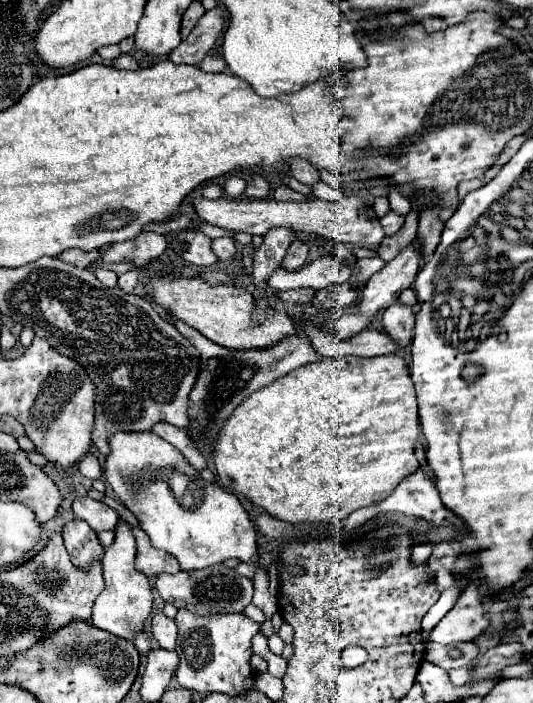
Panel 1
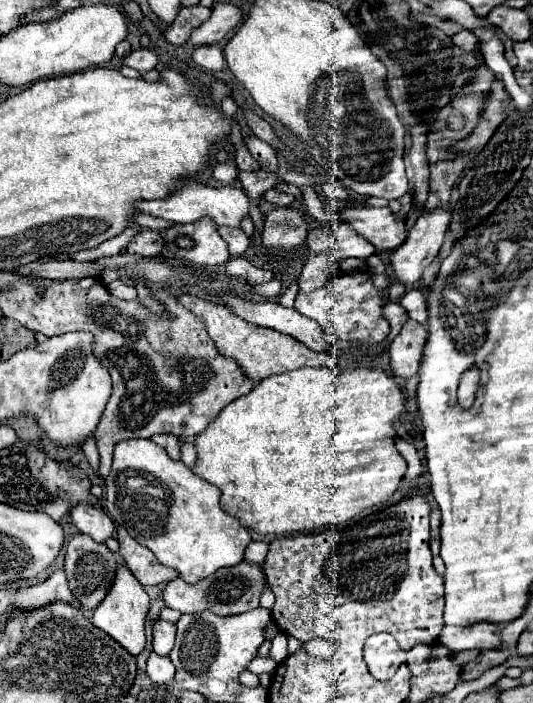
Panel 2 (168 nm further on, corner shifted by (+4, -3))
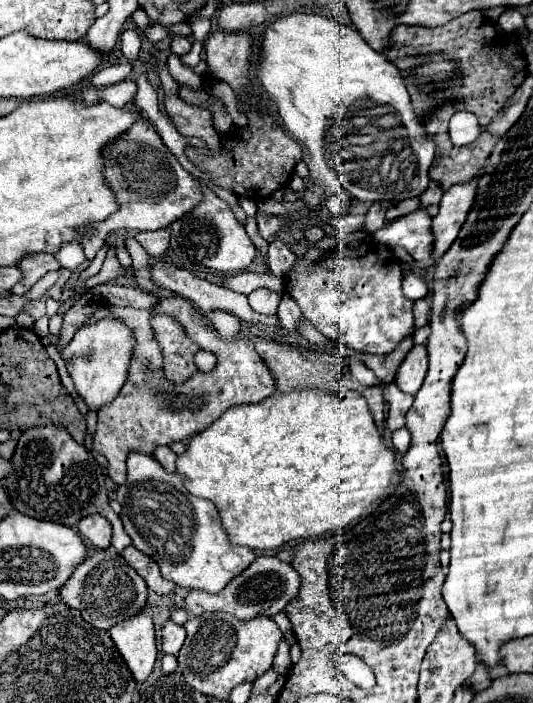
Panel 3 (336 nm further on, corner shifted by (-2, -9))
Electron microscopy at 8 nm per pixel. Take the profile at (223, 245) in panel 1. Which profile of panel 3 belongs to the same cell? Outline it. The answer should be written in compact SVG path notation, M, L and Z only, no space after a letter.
M257 288L249 294L249 306L265 316L275 316L277 314L277 306L281 300L273 300L273 290L267 288Z

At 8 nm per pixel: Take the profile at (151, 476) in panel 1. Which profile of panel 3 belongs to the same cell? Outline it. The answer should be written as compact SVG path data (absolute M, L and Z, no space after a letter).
M131 452L127 482L119 486L117 500L133 546L151 556L159 564L161 576L181 588L219 592L255 560L251 548L229 544L215 504L191 496L183 486L183 476L163 472L151 456Z

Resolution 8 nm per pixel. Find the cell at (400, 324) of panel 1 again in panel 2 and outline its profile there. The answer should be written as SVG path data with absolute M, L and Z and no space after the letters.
M407 318L401 332L393 338L389 346L391 368L397 376L409 378L417 374L417 366L421 360L421 346L425 344L425 326Z

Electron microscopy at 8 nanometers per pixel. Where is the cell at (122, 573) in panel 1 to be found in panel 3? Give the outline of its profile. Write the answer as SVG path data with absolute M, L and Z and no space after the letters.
M143 610L139 616L133 616L131 620L125 620L111 628L109 634L137 684L143 684L153 672L157 660L157 644L151 614Z

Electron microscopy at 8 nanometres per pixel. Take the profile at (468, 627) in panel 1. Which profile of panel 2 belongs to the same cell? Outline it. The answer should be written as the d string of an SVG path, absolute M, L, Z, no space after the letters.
M475 622L471 626L443 626L439 642L453 652L471 648L489 650L499 646L499 630L497 624L491 622Z

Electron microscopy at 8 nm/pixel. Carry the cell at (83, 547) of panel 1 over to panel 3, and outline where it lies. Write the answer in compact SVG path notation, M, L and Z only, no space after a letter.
M107 548L89 556L85 564L73 572L73 576L61 588L61 600L67 606L79 610L85 622L109 632L109 628L125 618L137 616L145 608L147 586L145 580L123 560L121 554L117 554L113 548Z

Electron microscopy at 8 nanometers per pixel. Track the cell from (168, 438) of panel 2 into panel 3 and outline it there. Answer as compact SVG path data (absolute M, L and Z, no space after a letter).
M159 446L155 452L153 452L153 458L167 470L167 472L175 472L175 460L177 460L177 454L169 448L169 446Z

